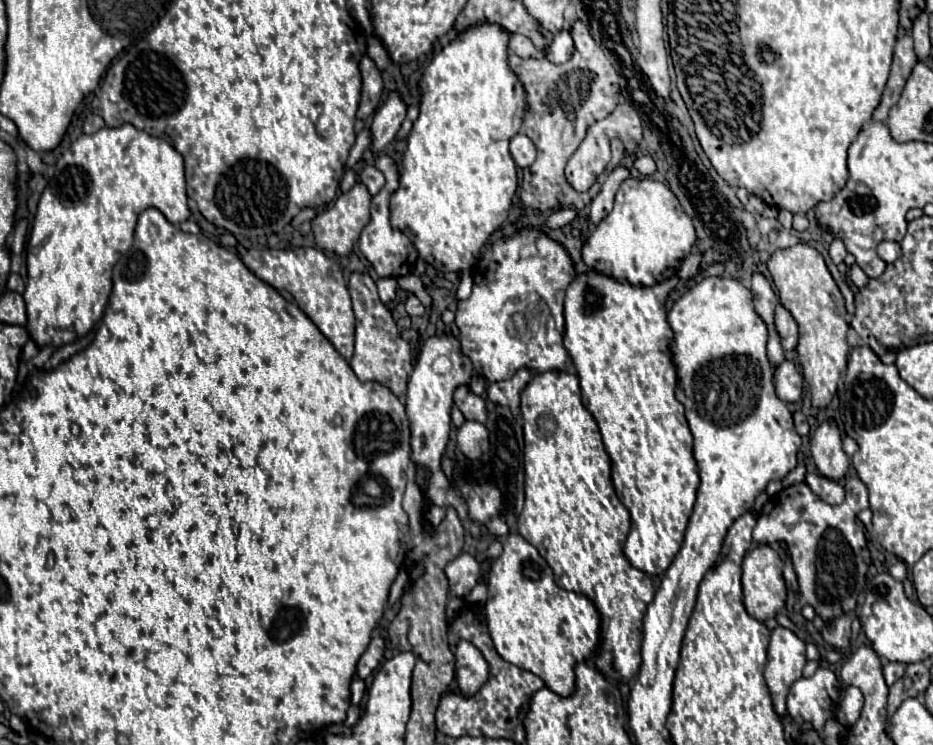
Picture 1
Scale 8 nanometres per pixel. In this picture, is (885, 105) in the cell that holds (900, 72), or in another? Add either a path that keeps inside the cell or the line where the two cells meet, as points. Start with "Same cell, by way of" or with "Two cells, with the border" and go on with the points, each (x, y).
Same cell, by way of (893, 88)

